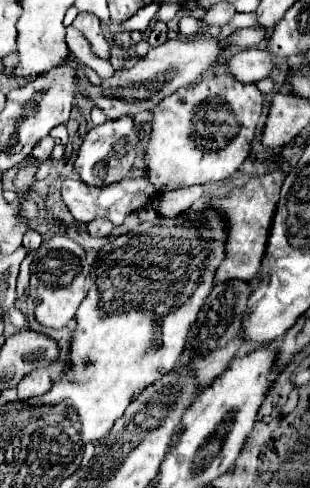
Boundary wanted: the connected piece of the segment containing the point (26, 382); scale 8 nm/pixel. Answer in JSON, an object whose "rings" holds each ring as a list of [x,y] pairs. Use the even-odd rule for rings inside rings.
{"rings":[[[36,370],[36,372],[30,372],[28,376],[24,376],[24,380],[18,384],[18,398],[26,400],[26,398],[42,396],[50,388],[52,388],[52,380],[48,376],[48,370]]]}

